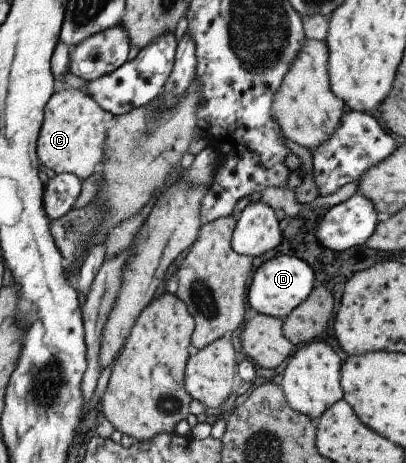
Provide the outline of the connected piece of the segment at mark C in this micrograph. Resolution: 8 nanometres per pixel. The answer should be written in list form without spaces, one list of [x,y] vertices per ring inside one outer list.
[[[79,89],[53,92],[46,101],[35,144],[35,153],[41,168],[50,168],[54,174],[74,174],[80,180],[88,178],[101,161],[105,132],[113,117],[112,113],[102,110],[88,93]]]

